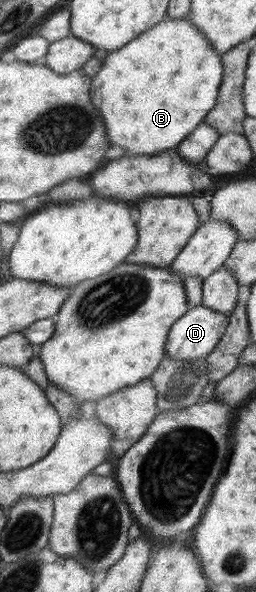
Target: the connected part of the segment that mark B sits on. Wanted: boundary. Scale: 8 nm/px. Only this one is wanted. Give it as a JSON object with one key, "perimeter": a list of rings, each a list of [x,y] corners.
{"perimeter":[[[187,16],[184,18],[165,18],[154,24],[149,30],[136,36],[131,42],[121,48],[110,52],[104,60],[103,67],[93,78],[91,84],[91,103],[100,112],[107,129],[108,142],[110,146],[121,146],[125,150],[124,156],[135,154],[155,154],[176,148],[183,139],[191,135],[199,124],[204,122],[207,113],[217,104],[217,96],[221,82],[223,81],[223,62],[221,56],[216,52],[212,42],[190,21]]]}

